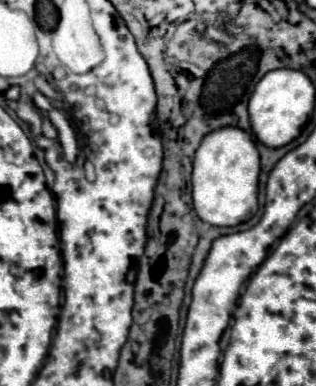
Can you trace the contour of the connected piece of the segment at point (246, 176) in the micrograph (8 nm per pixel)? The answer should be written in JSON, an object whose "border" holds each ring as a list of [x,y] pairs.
{"border":[[[218,129],[218,133],[204,137],[194,155],[192,173],[192,197],[198,217],[216,227],[236,227],[254,217],[258,211],[258,173],[260,155],[248,133],[242,133],[242,129]]]}

